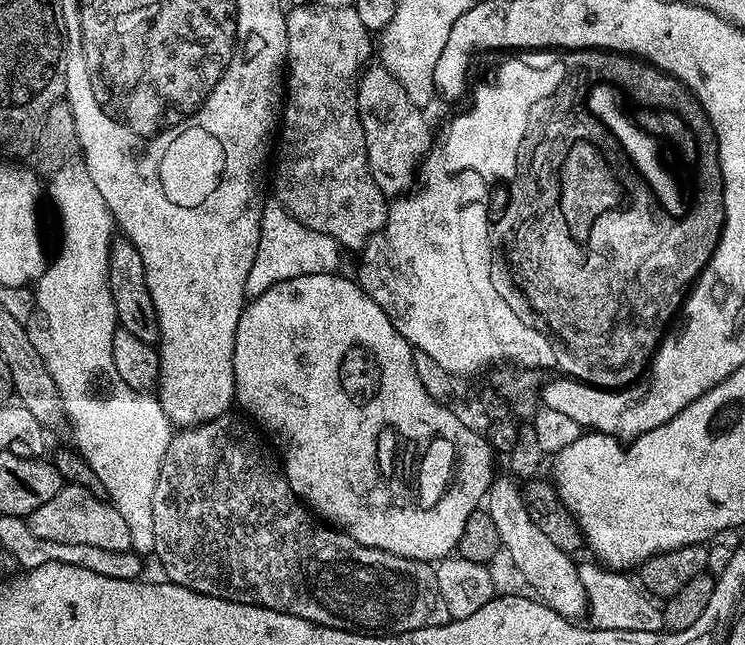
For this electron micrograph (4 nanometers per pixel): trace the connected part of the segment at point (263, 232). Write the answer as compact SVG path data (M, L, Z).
M278 202L264 205L264 217L260 220L260 241L258 254L254 254L254 266L250 266L250 274L246 278L246 293L249 297L260 296L270 286L278 282L286 282L290 278L298 278L306 274L335 273L340 264L341 245L326 234L318 234L318 230L310 230L298 222Z

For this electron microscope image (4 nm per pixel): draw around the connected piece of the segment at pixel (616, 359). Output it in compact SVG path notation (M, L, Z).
M574 50L574 62L570 62L578 68L588 68L588 70L600 70L604 72L604 76L616 78L618 82L622 82L636 98L640 98L642 102L650 102L650 104L660 104L660 106L668 106L676 112L680 112L684 116L684 120L696 130L696 134L702 136L702 196L700 196L700 204L696 206L696 212L692 212L688 218L678 220L676 226L666 226L666 224L658 224L658 220L650 220L648 216L630 216L630 214L620 214L620 210L616 212L604 212L604 174L612 174L616 172L624 162L626 162L626 152L622 148L618 148L614 154L610 156L602 156L598 158L596 152L590 148L590 144L584 140L584 122L582 122L582 130L574 134L574 146L568 146L566 150L558 150L554 144L554 138L544 138L538 133L538 138L530 140L528 147L530 149L530 163L518 174L518 182L508 192L508 205L504 211L495 217L496 225L492 228L492 272L490 271L490 279L493 284L503 285L503 280L512 279L512 284L520 292L504 292L504 301L518 313L523 313L524 300L528 303L530 311L536 315L534 320L535 327L539 328L548 341L552 343L552 349L556 355L555 367L561 373L573 376L579 380L585 380L587 384L597 388L622 388L631 380L637 380L640 376L640 365L645 365L652 352L654 346L658 346L665 339L666 329L672 323L675 315L680 310L680 305L686 296L686 289L700 275L700 271L708 265L712 252L716 249L716 244L720 240L720 235L724 233L724 183L722 182L722 170L720 169L720 155L718 154L718 142L716 141L716 131L708 116L704 113L704 107L696 101L695 96L673 76L666 72L660 71L658 68L652 67L651 64L639 59L633 58L628 54L618 52L610 52L607 50Z

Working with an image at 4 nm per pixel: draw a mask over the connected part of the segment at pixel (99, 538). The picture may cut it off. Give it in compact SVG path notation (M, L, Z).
M65 483L50 498L50 502L45 502L43 506L38 506L26 519L28 528L40 540L58 541L63 544L77 544L78 546L98 546L98 550L110 550L111 552L127 552L131 549L130 529L126 527L126 522L122 519L122 514L107 499L95 496L88 488L83 488L80 484Z

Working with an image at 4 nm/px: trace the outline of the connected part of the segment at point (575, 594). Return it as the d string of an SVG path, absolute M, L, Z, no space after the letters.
M497 475L488 487L486 511L494 518L494 526L498 529L498 538L503 555L508 555L516 572L528 583L527 591L541 604L550 610L562 614L567 620L579 621L588 611L586 590L582 590L580 570L569 553L558 550L534 522L530 522L530 514L526 510L523 491L511 475Z

